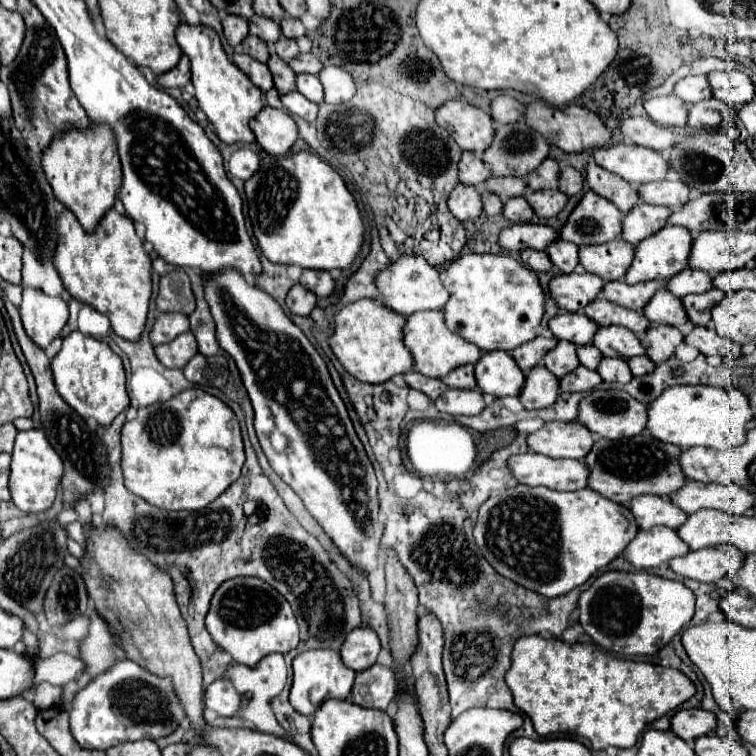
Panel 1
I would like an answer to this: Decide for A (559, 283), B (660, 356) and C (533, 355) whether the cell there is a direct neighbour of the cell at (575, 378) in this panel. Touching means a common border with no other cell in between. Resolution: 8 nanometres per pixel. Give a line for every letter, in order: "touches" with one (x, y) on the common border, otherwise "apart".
A: apart
B: apart
C: apart

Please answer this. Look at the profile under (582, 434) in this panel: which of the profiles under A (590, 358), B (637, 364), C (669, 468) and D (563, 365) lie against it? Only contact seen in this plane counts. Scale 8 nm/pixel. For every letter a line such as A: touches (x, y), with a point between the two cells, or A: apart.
A: apart
B: apart
C: touches (590, 449)
D: apart

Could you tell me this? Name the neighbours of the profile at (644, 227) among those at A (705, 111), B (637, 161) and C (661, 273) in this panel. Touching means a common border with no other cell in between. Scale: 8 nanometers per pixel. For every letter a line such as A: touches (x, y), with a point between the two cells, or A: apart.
A: apart
B: apart
C: touches (651, 234)

